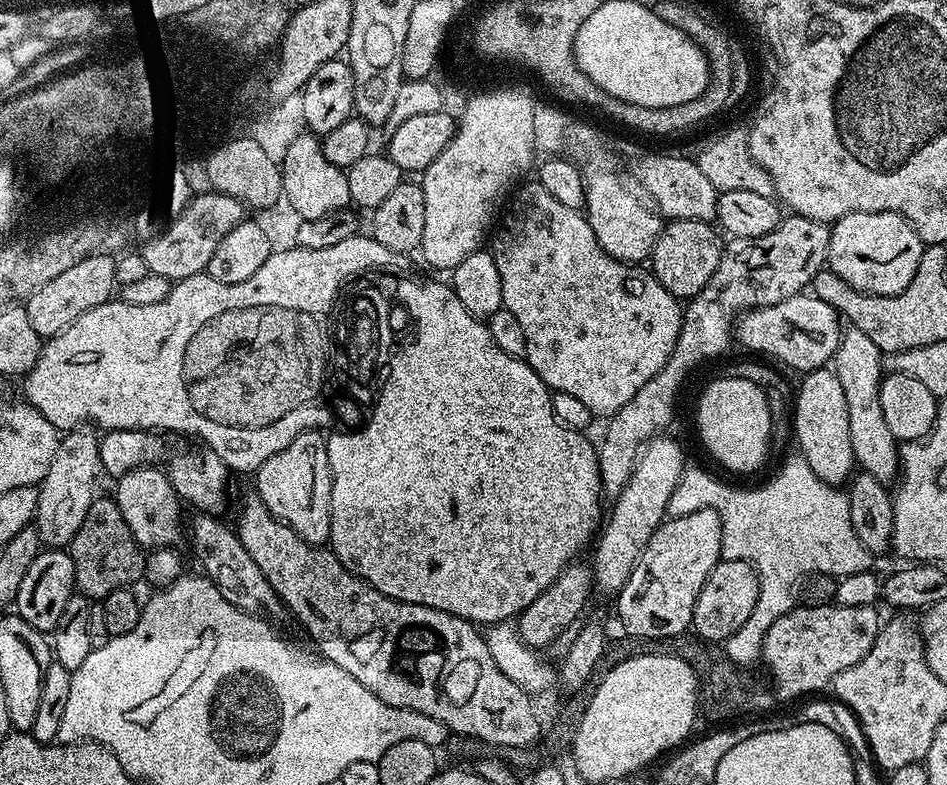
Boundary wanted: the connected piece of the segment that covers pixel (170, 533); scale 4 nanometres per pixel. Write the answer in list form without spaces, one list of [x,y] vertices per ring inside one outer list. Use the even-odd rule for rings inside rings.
[[[156,466],[135,468],[119,477],[115,484],[116,505],[122,510],[122,518],[126,518],[126,526],[130,526],[130,534],[134,534],[141,548],[151,550],[179,545],[180,535],[185,535],[186,524],[184,520],[180,521],[182,501],[168,481],[167,471]]]

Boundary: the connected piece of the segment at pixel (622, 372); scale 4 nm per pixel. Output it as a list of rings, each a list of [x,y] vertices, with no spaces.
[[[538,182],[523,184],[521,183],[515,189],[514,195],[511,197],[512,205],[510,205],[510,200],[490,240],[494,266],[498,266],[498,278],[502,278],[504,308],[510,310],[510,314],[514,314],[514,318],[518,318],[518,323],[522,325],[522,330],[526,333],[524,356],[528,365],[538,374],[538,378],[542,378],[545,386],[552,392],[571,394],[573,398],[579,398],[585,406],[590,406],[593,417],[610,418],[615,412],[622,410],[622,406],[626,406],[626,402],[630,402],[630,398],[634,398],[634,394],[638,394],[638,390],[642,390],[642,386],[646,386],[646,382],[650,382],[650,378],[654,378],[654,374],[658,374],[658,370],[662,370],[662,366],[666,366],[684,321],[681,301],[670,295],[656,281],[651,271],[644,269],[643,272],[640,269],[643,267],[633,266],[631,263],[616,260],[610,254],[606,254],[606,250],[602,250],[598,238],[594,238],[594,230],[590,226],[587,215],[581,209],[562,206],[562,202],[556,201]]]

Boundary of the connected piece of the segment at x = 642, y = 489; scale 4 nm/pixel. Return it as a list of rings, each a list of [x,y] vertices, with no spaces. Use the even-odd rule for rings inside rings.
[[[661,434],[648,441],[646,447],[641,451],[640,456],[636,459],[634,470],[630,474],[630,482],[625,486],[619,496],[615,497],[612,508],[612,517],[607,517],[598,539],[595,541],[596,558],[591,561],[592,582],[597,593],[604,596],[619,597],[620,591],[626,586],[630,574],[634,574],[634,566],[642,558],[654,530],[664,523],[670,512],[672,495],[674,488],[682,478],[686,461],[684,461],[684,452],[680,449],[680,444],[676,440],[671,440],[668,434]]]

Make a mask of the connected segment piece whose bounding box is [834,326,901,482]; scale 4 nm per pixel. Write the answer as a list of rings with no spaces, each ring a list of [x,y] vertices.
[[[845,327],[834,357],[834,371],[838,382],[842,382],[842,394],[846,394],[846,414],[850,414],[850,446],[854,446],[857,465],[874,478],[895,481],[900,474],[901,445],[894,434],[890,434],[890,425],[886,423],[886,414],[882,410],[880,381],[886,375],[886,364],[880,348],[874,346],[862,330]]]

